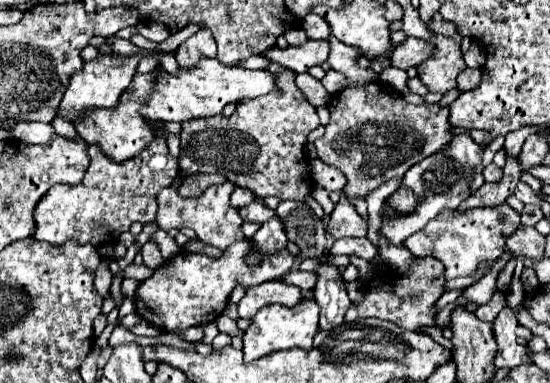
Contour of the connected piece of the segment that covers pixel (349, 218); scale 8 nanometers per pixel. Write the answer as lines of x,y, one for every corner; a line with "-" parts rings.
344,195
340,197
336,209
328,219
328,233
334,239
342,237
365,237
368,231
367,222
358,215
354,203
350,203

